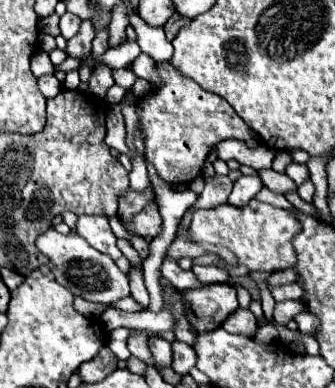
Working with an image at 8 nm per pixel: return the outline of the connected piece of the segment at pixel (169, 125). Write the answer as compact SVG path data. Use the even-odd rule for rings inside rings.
M160 63L160 89L138 101L138 117L146 131L146 159L152 161L166 183L188 185L200 177L210 149L224 139L240 139L248 147L258 147L258 135L236 115L236 111L218 95L200 89L192 79L184 79L174 67Z

